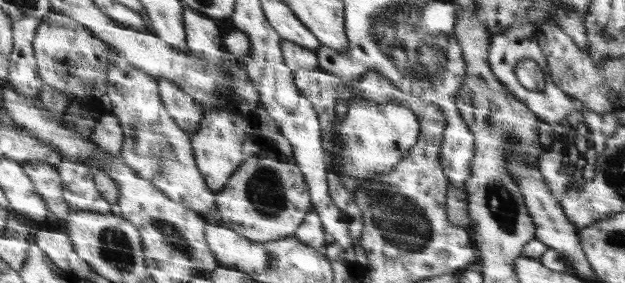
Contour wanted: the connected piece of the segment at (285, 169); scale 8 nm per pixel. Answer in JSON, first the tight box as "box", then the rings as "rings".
{"box":[216,153,315,242],"rings":[[[271,153],[250,157],[236,169],[225,188],[216,192],[217,211],[223,225],[256,242],[293,236],[315,208],[307,179],[296,161]]]}

